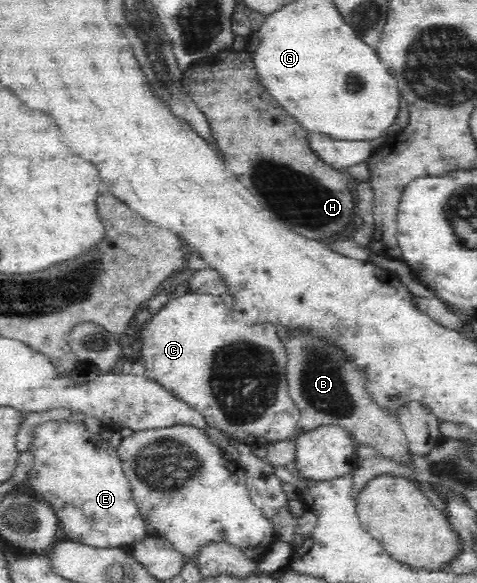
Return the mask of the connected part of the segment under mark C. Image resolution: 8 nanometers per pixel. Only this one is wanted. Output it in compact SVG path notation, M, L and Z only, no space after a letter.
M225 292L219 296L211 294L184 294L183 296L174 298L165 304L165 308L161 312L157 312L144 324L142 329L142 350L141 358L145 365L144 375L153 382L157 383L167 390L173 397L185 402L193 411L201 414L205 419L208 427L221 430L228 438L237 438L243 444L253 447L267 446L281 440L294 440L300 433L298 423L300 420L300 410L293 401L289 400L289 386L287 386L287 352L285 346L281 342L281 338L277 336L273 326L243 326L239 322L235 322L236 317L232 314L233 297Z

